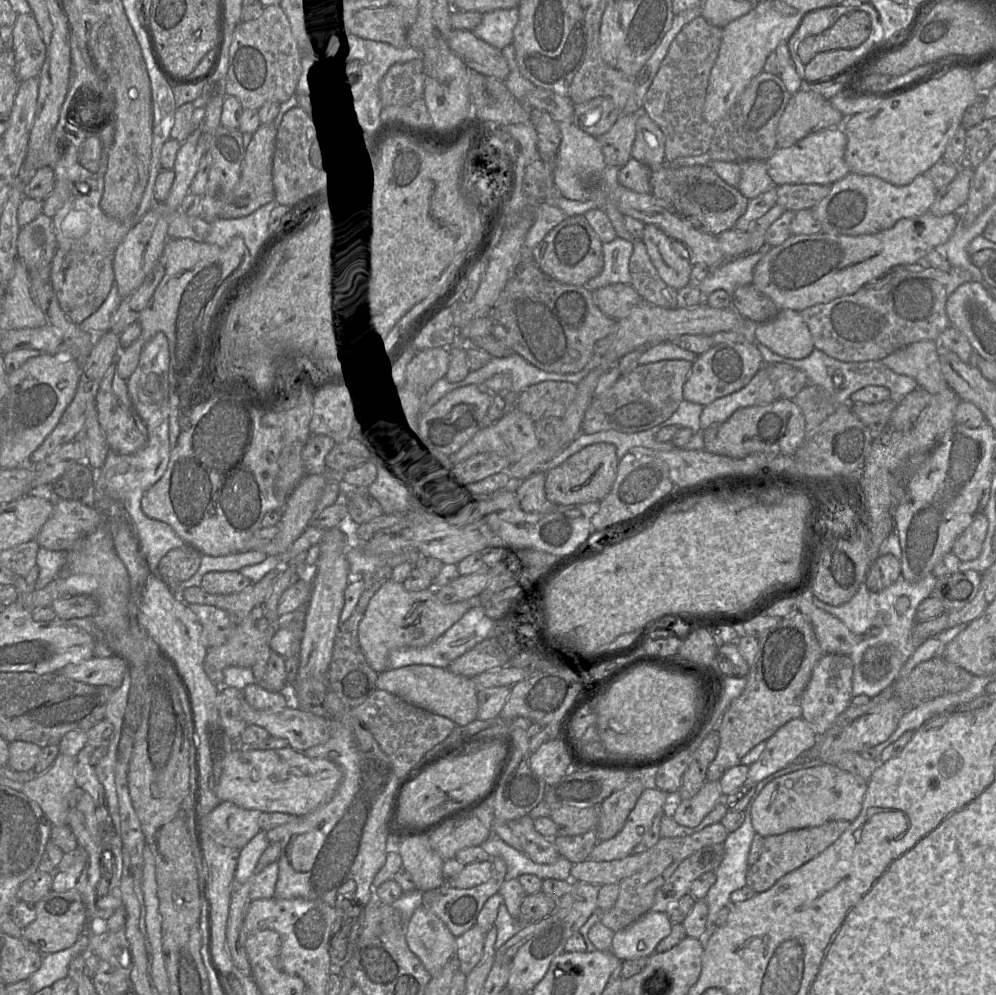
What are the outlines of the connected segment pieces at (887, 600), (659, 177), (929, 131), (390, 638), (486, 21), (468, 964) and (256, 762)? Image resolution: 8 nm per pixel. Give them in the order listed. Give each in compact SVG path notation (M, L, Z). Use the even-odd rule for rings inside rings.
M931 573L918 582L906 581L901 575L898 579L880 592L872 592L862 585L854 597L841 606L826 604L814 595L813 604L840 619L846 627L856 636L856 644L852 647L848 657L853 662L852 697L866 695L871 698L878 697L889 688L899 677L899 672L912 655L915 649L922 643L913 638L913 628L916 624L916 609L926 598L929 598L935 586L937 578ZM887 645L894 649L892 670L879 682L869 683L862 674L860 665L865 651L873 646Z
M665 163L652 170L650 184L652 195L666 210L695 228L716 237L734 228L749 203L737 188L724 182L707 165L671 167Z
M956 68L905 94L881 100L869 110L848 117L841 128L847 138L844 159L851 173L872 175L895 186L904 186L924 174L939 159L950 139L961 125L967 107L980 94L976 91L972 72Z
M390 579L370 599L359 623L358 639L367 662L377 673L387 670L392 650L404 647L424 647L442 636L452 625L473 607L480 606L480 598L444 604L436 596L435 588L410 592L403 584Z
M519 8L496 9L482 15L481 22L472 30L472 33L484 42L502 50L513 42L513 31L518 22Z
M475 925L456 938L456 957L459 961L458 969L464 974L467 975L480 961L486 933Z
M289 746L270 750L235 748L225 761L216 795L220 801L230 801L245 809L301 816L327 803L342 778L343 772L336 763L307 757Z

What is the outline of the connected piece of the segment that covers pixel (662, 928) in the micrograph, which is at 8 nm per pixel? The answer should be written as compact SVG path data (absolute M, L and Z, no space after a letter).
M649 911L630 926L614 933L611 952L621 961L650 957L656 947L671 933L668 913Z

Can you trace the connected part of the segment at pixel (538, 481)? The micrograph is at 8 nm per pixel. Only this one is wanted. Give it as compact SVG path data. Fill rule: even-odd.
M535 472L526 478L516 490L521 509L527 513L548 514L558 505L550 502L545 494L546 473Z

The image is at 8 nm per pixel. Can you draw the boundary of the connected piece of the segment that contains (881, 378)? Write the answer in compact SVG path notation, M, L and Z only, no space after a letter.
M756 343L756 347L763 357L764 364L783 363L803 371L808 383L823 389L838 406L847 406L851 394L866 386L883 386L891 392L893 399L900 399L919 387L913 378L893 372L879 360L843 362L827 356L816 348L808 357L796 360L779 356L760 343Z

